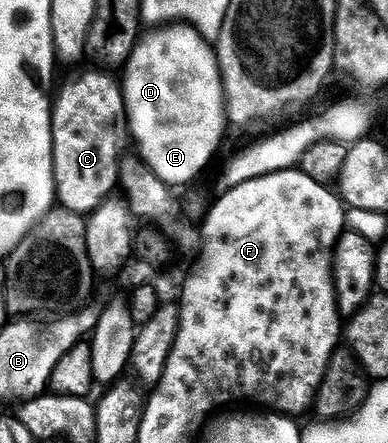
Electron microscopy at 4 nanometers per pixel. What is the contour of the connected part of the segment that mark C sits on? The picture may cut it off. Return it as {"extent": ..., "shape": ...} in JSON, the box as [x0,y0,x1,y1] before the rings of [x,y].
{"extent":[51,72,129,216],"shape":[[[90,72],[84,76],[80,82],[71,82],[63,91],[59,94],[59,102],[54,103],[51,112],[51,140],[55,148],[55,196],[58,205],[64,210],[71,211],[72,214],[82,214],[84,216],[90,216],[95,213],[96,210],[100,209],[104,205],[103,202],[111,194],[111,189],[116,189],[117,183],[119,182],[119,164],[121,161],[121,155],[124,153],[123,150],[123,137],[126,139],[129,134],[128,122],[126,120],[127,110],[123,104],[123,92],[118,81],[115,82],[114,77],[106,76],[101,72]]]}

